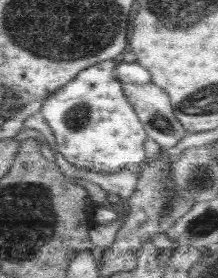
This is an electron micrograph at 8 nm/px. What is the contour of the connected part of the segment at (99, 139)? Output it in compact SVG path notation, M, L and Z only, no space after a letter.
M110 59L85 68L48 96L40 111L56 137L60 154L77 168L114 173L146 160L144 128L122 91L122 83L114 78L114 67L116 60Z

